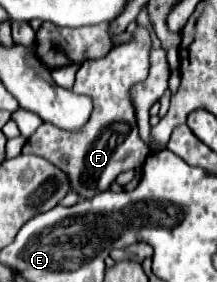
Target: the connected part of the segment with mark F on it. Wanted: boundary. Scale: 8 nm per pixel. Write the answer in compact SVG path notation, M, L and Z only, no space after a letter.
M137 28L131 42L113 48L105 58L87 60L77 70L73 92L85 94L93 100L93 112L81 132L68 132L43 122L35 134L25 142L21 154L35 154L69 174L71 188L81 200L89 200L99 192L109 190L111 182L125 170L135 170L151 152L139 138L129 90L133 84L147 78L149 72L149 30Z

